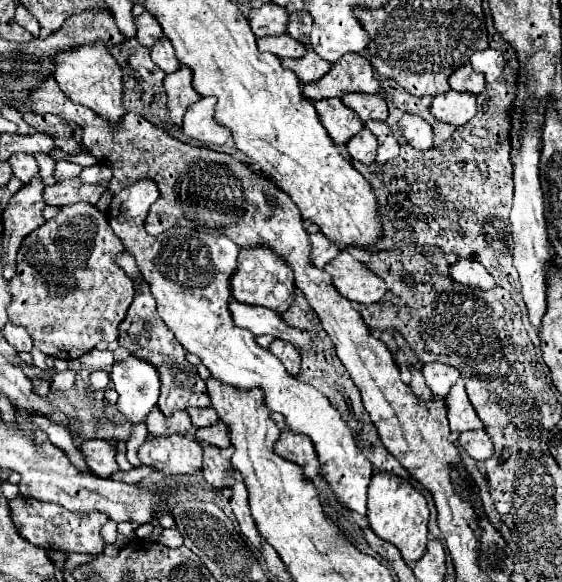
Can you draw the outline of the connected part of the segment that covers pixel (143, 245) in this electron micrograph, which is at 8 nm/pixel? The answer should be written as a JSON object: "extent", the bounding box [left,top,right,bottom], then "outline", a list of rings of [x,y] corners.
{"extent":[107,180,373,514],"outline":[[[137,180],[113,196],[107,216],[149,284],[165,326],[177,336],[187,352],[201,358],[215,378],[237,388],[263,388],[267,408],[271,412],[283,412],[289,430],[313,440],[315,450],[319,452],[321,476],[329,482],[337,500],[345,508],[365,514],[373,466],[359,452],[349,426],[319,390],[291,376],[279,358],[255,342],[255,336],[249,330],[239,328],[233,322],[229,312],[229,278],[237,266],[239,246],[225,236],[209,236],[189,228],[173,228],[159,236],[149,236],[145,232],[145,218],[158,197],[158,187],[153,180]]]}

